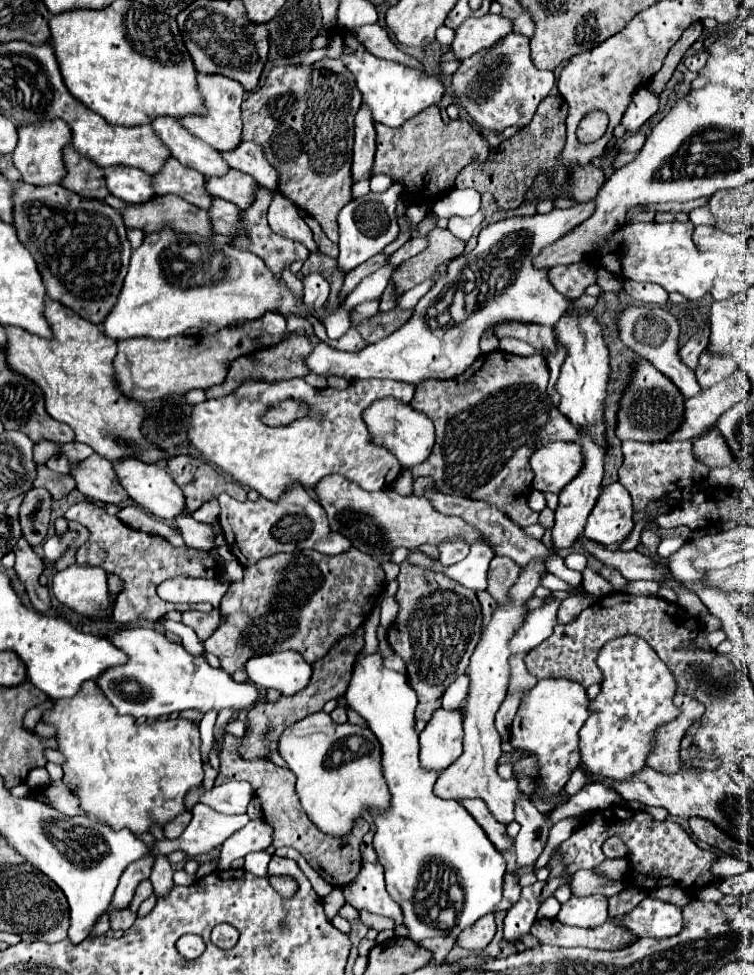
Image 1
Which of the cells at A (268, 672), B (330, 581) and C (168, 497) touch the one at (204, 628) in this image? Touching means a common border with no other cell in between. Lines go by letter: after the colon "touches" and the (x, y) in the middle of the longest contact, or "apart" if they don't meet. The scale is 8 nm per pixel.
A: apart
B: touches (216, 627)
C: apart

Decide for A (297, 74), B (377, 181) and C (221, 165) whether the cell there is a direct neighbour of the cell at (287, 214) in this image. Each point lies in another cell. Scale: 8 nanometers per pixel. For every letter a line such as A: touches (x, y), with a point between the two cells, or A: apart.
A: touches (289, 199)
B: apart
C: apart

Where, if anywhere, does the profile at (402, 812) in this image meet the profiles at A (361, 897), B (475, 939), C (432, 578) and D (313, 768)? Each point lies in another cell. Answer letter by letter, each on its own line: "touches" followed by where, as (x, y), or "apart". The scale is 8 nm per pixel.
A: touches (388, 892)
B: touches (473, 924)
C: touches (416, 696)
D: touches (381, 772)

